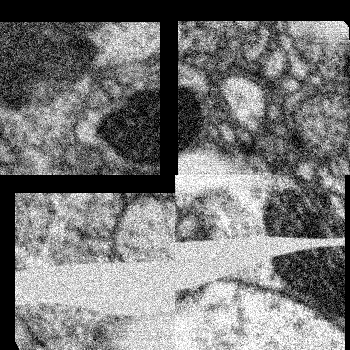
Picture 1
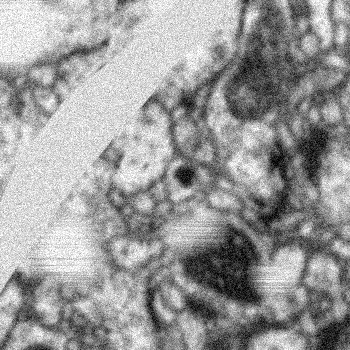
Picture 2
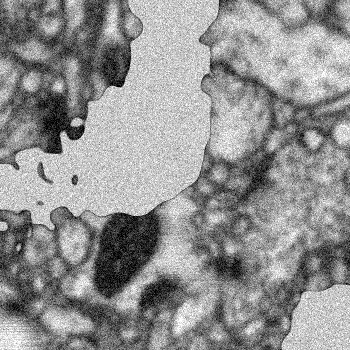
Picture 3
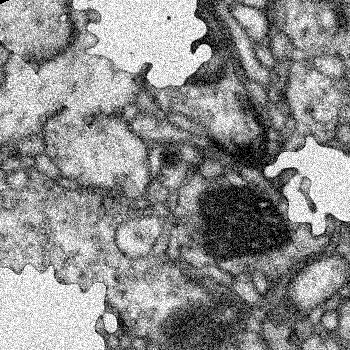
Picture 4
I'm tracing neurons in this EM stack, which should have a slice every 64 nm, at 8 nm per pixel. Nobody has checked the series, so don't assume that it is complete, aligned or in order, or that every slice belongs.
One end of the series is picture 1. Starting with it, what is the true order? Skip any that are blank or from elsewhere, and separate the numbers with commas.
1, 4, 2, 3

